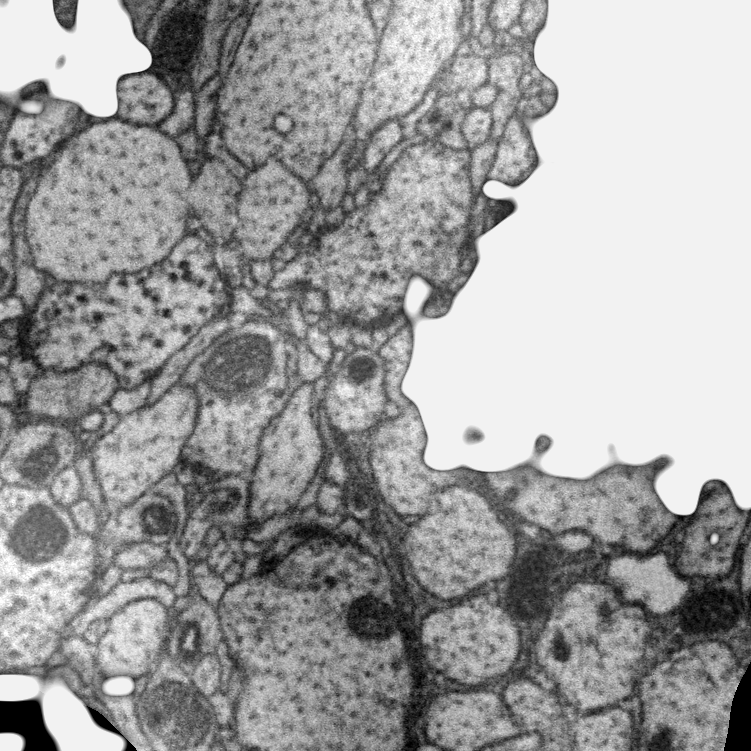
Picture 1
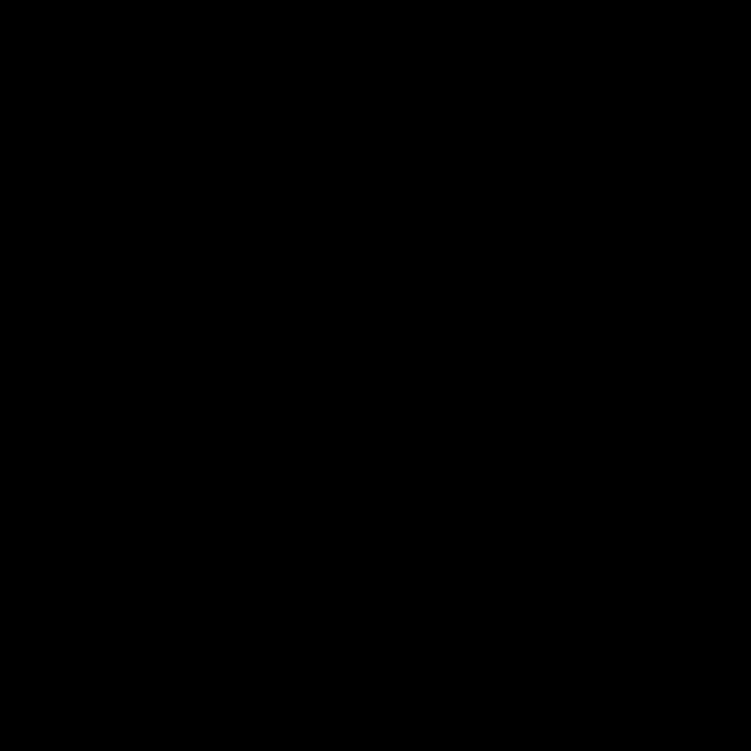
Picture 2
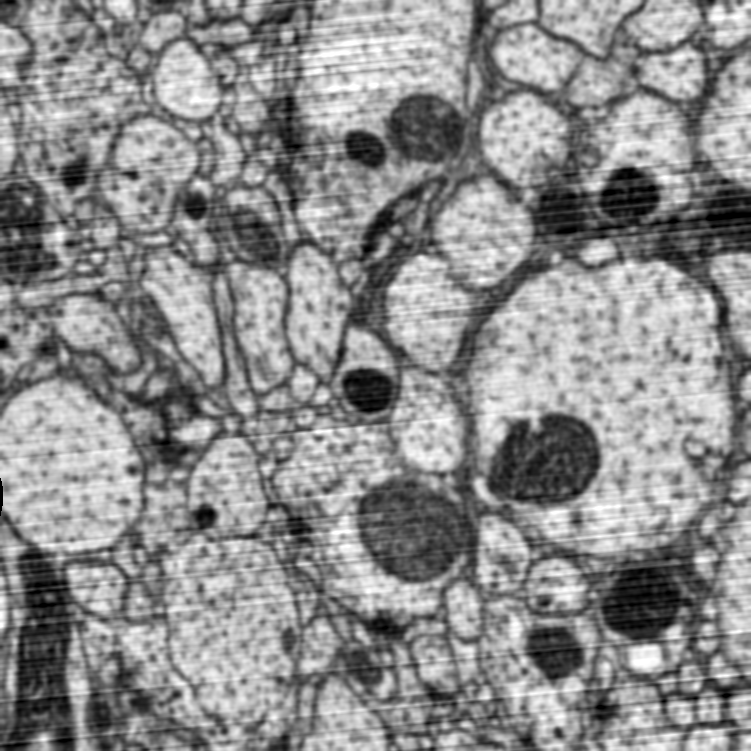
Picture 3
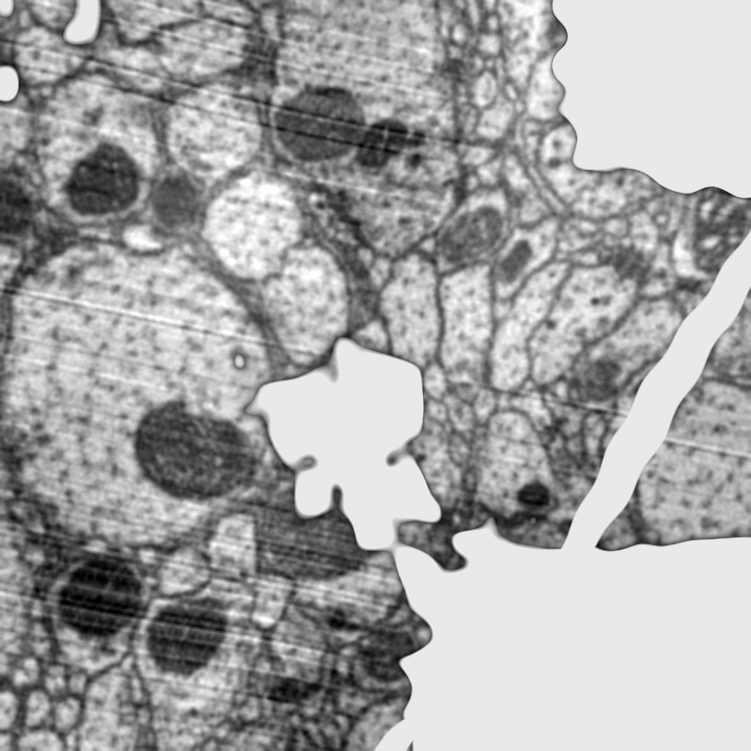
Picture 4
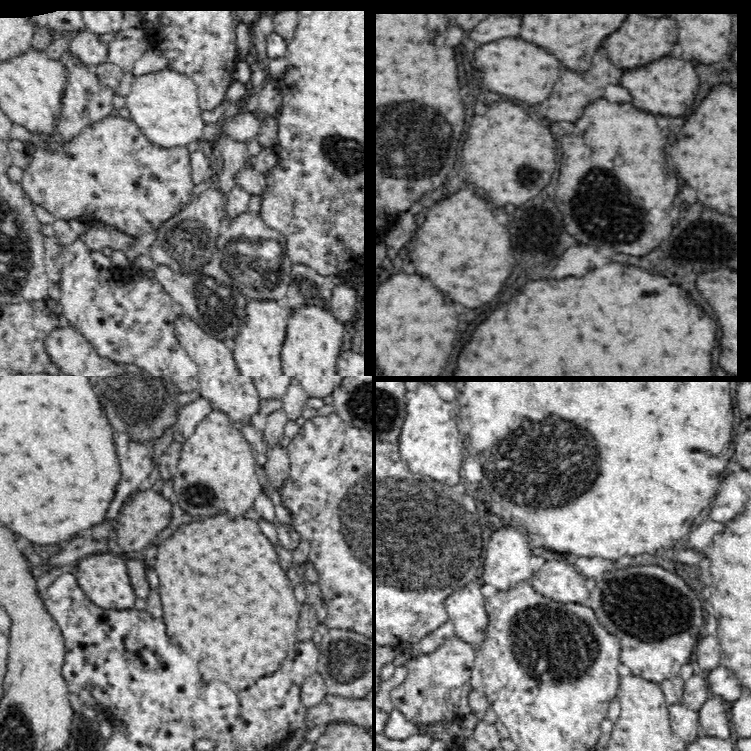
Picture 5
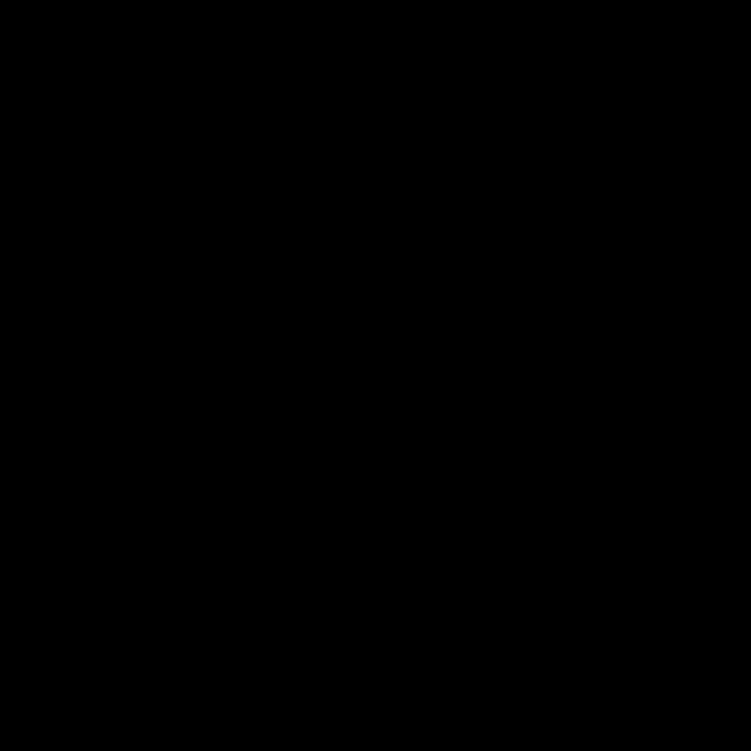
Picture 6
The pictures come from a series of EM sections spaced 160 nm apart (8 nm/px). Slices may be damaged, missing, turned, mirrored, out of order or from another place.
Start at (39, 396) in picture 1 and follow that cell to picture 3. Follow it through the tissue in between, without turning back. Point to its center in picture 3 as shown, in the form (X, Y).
(87, 325)

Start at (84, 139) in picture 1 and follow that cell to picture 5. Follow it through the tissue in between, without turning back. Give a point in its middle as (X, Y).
(41, 450)

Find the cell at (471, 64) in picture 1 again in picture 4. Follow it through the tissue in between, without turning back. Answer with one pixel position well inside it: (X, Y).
(391, 660)

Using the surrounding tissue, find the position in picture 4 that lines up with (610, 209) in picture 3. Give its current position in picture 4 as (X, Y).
(121, 195)

